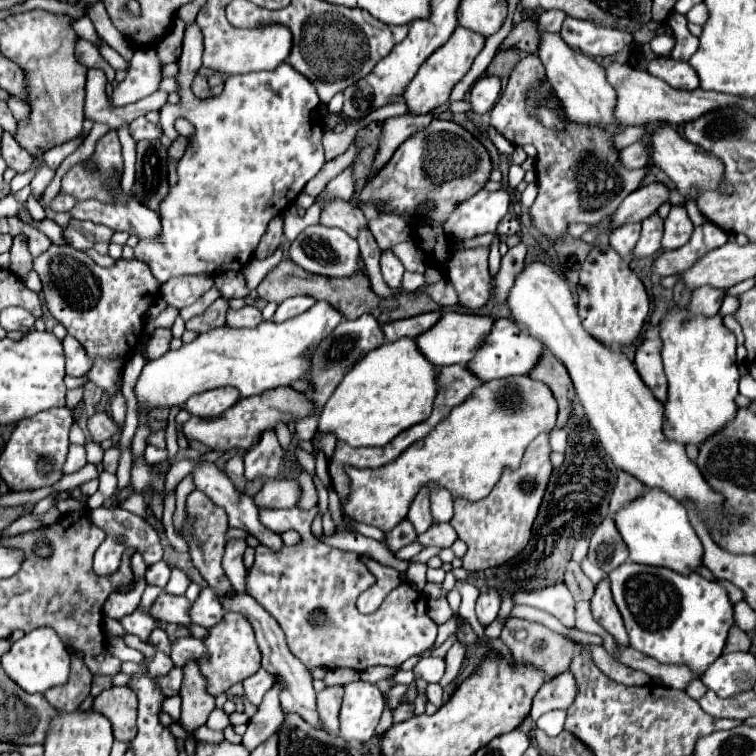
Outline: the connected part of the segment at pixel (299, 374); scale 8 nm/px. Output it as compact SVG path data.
M318 301L306 313L292 317L284 323L264 321L252 329L234 329L228 325L210 329L198 335L192 343L182 345L178 351L168 351L162 357L148 361L134 387L138 403L148 409L160 405L184 405L188 397L232 385L242 397L260 395L266 389L280 385L292 385L294 381L308 375L306 349L314 347L316 341L328 337L344 317L328 303Z

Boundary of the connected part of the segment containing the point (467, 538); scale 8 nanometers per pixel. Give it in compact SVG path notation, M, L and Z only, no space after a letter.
M542 433L528 445L518 469L504 469L490 497L484 497L476 503L462 497L454 499L454 517L450 525L456 529L458 539L468 545L468 551L462 557L464 569L484 571L490 567L498 567L524 551L532 535L532 525L540 509L540 501L544 499L544 489L554 469L550 455L552 449L548 433Z

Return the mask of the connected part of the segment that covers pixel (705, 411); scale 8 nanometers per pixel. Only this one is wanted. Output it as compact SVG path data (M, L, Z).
M674 309L670 311L662 323L660 323L660 337L662 337L662 363L664 363L664 373L666 373L666 379L668 379L668 399L664 403L664 435L676 443L682 443L682 445L700 445L704 443L708 437L716 435L720 429L724 429L724 425L728 425L734 417L734 413L738 411L738 405L736 405L736 397L738 397L738 381L740 381L740 373L738 373L738 367L736 367L736 339L734 335L722 325L722 319L720 315L716 317L692 317L688 323L684 323L686 319L686 309Z

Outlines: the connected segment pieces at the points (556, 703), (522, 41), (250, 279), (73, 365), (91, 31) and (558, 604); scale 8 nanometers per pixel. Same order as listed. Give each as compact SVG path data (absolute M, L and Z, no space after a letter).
M570 671L560 673L560 677L554 677L552 681L546 681L540 691L534 697L530 717L538 721L540 715L552 711L552 709L568 709L576 697L576 679Z
M522 19L512 31L510 35L502 41L502 47L518 47L522 51L528 53L536 53L538 51L538 31L536 31L536 19Z
M282 247L272 255L272 257L266 257L266 259L252 259L244 269L242 269L242 275L246 279L246 287L250 291L254 291L258 287L258 283L264 279L266 273L270 273L278 263L282 261Z
M70 335L62 343L64 343L64 353L66 353L66 375L84 377L88 369L92 367L92 361L88 359L84 347Z
M84 15L79 20L72 23L72 28L77 33L78 37L86 39L98 47L100 37L94 28L92 21Z
M564 583L548 587L544 591L544 601L546 601L544 609L550 615L560 619L566 627L574 627L574 599Z

